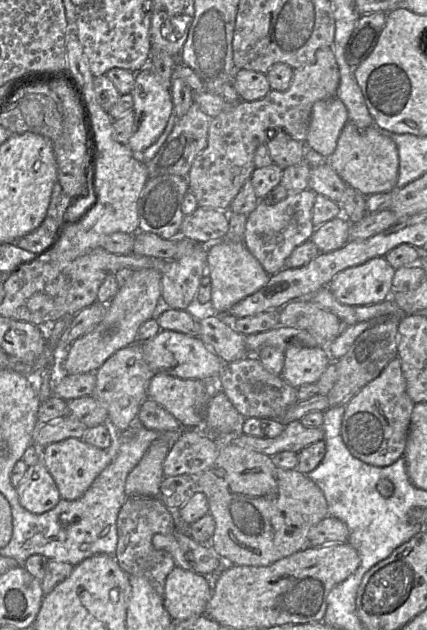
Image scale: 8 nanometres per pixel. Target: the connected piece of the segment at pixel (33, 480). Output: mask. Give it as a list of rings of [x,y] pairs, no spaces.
[[[35,446],[39,460],[35,465],[27,468],[16,491],[23,508],[33,514],[43,514],[53,509],[61,496],[56,483],[44,465],[44,448]]]

